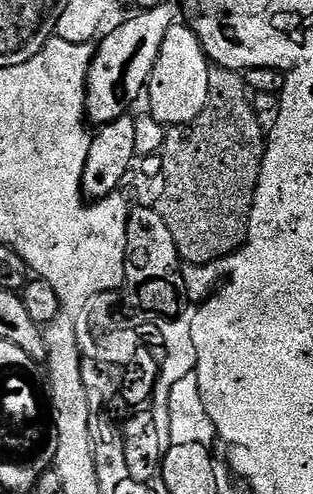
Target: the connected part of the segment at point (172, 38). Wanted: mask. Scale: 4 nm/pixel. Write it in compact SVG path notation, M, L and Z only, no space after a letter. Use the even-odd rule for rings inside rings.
M175 22L168 33L164 33L164 45L160 45L156 65L150 74L148 114L167 128L182 127L192 122L208 101L208 73L211 66L206 50L200 45L192 28L185 22Z

